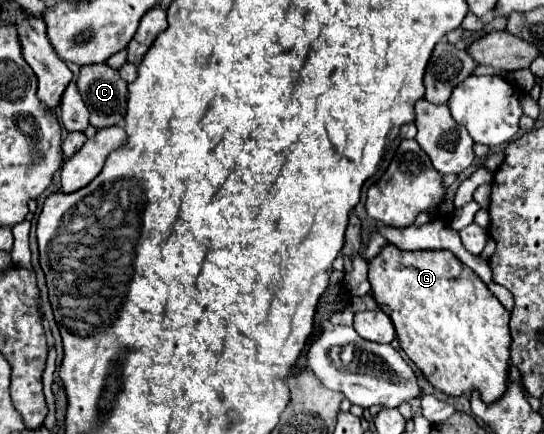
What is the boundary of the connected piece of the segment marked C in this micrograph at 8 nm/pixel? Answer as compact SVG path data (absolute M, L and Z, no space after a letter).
M108 64L80 68L78 92L90 110L90 124L96 128L122 126L126 116L126 82Z

